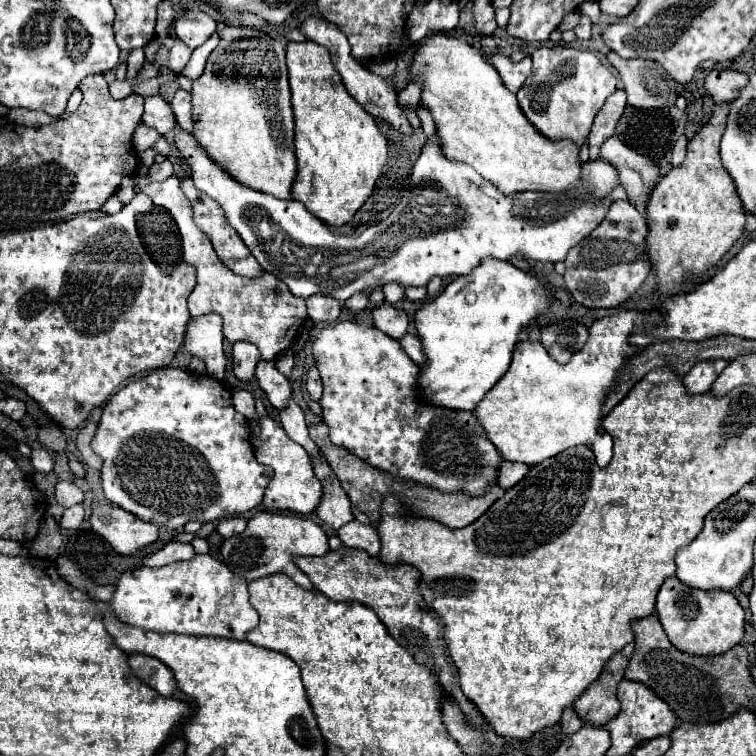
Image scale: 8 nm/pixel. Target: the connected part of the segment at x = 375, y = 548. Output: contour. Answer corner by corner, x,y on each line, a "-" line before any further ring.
357,520
345,524
341,530
337,530
337,536
341,538
343,546
347,546
347,548
365,550
375,558
381,552
381,540
379,540
377,530
373,526
365,526
365,524
357,522

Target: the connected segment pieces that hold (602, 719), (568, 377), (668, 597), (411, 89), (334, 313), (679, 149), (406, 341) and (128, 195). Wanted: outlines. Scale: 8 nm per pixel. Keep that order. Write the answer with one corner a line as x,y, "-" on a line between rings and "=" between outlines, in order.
621,652
613,654
607,666
603,668
601,676
579,696
573,708
585,724
605,726
619,712
619,702
615,698
615,692
617,684
623,680
627,662
629,660
=
621,310
615,316
595,320
593,326
589,328
589,340
577,354
573,354
573,360
569,360
567,364
555,362
539,342
531,342
531,340
519,342
515,346
513,362
511,362
507,374
485,394
485,398
475,408
479,422
483,424
489,440
503,454
503,460
513,460
513,462
523,462
523,464
535,466
577,444
593,446
595,440
601,436
599,428
603,422
605,400
611,392
615,392
615,386
621,376
621,368
633,356
637,356
641,352
637,346
633,346
629,342
631,334
633,334
633,326
657,328
663,324
665,324
665,314
661,314
661,312
641,314
637,310
=
667,578
657,592
659,622
669,642
689,654
723,654
743,638
745,612
731,592
723,590
697,590
683,586
679,578
=
411,80
409,84
407,84
407,88
403,88
401,92
399,92
399,104
403,104
403,106
409,106
411,110
415,110
415,106
421,102
421,84
417,82
417,80
=
325,294
309,296
307,308
309,308
309,318
317,322
335,322
341,314
341,302
=
681,134
673,146
673,160
671,160
673,166
679,166
685,160
685,146
687,146
687,136
=
405,334
401,340
401,346
403,346
403,350
409,354
409,358
413,360
413,362
417,362
417,364
421,364
421,362
425,362
425,354
423,354
423,344
419,342
419,338
417,338
417,334
=
123,180
121,182
121,188
119,188
119,192
117,192
117,198
123,202
123,204
129,204
131,202
131,198
133,198
133,194
135,194
135,180

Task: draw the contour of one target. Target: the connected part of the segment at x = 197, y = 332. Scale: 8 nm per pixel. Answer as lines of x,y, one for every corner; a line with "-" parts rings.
203,314
191,318
187,324
183,346
187,354
207,364
211,378
223,380
227,360
223,354
221,318
217,314

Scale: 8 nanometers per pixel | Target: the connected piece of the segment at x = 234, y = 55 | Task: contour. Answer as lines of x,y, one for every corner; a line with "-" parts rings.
219,24
217,32
221,42
209,54
203,74
193,80
193,138
199,140
199,146
203,146
203,150
207,150
211,158
231,174
231,178
243,182
243,186
251,186
251,190
259,190
275,198
293,200
291,188
297,176
297,158
295,122
285,66
285,40
245,26
235,28

